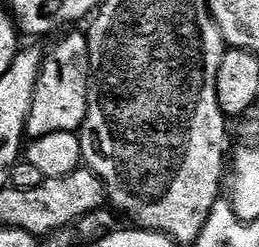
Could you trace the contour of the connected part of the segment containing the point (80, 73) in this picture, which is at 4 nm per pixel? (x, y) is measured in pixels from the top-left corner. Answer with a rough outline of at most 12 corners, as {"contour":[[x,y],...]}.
{"contour":[[66,33],[41,61],[30,139],[77,132],[89,107],[89,39]]}

